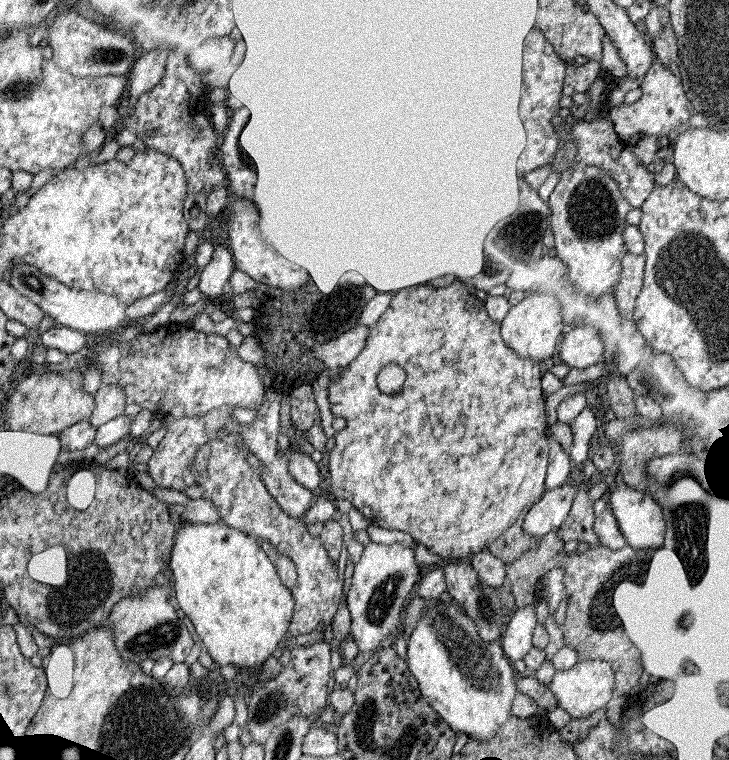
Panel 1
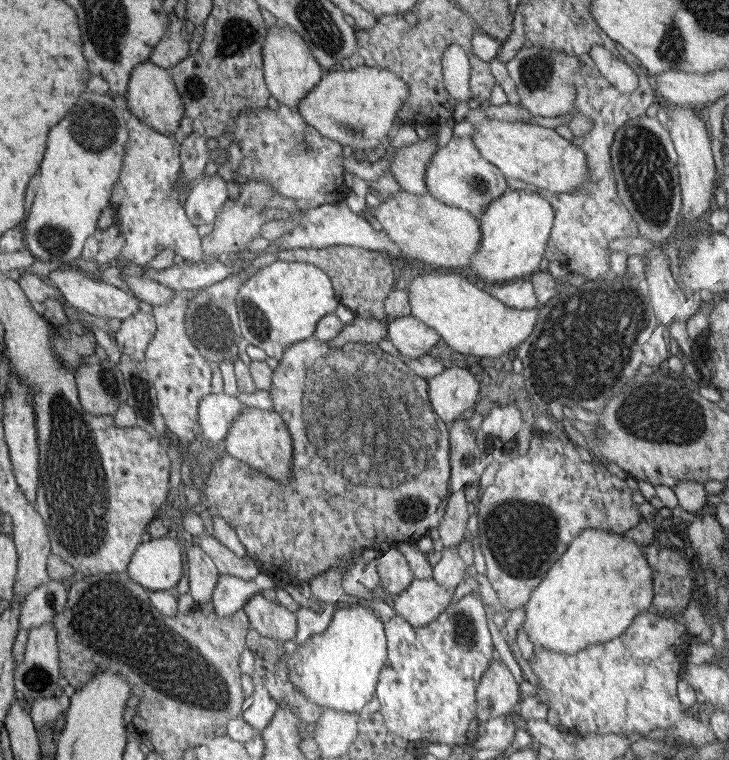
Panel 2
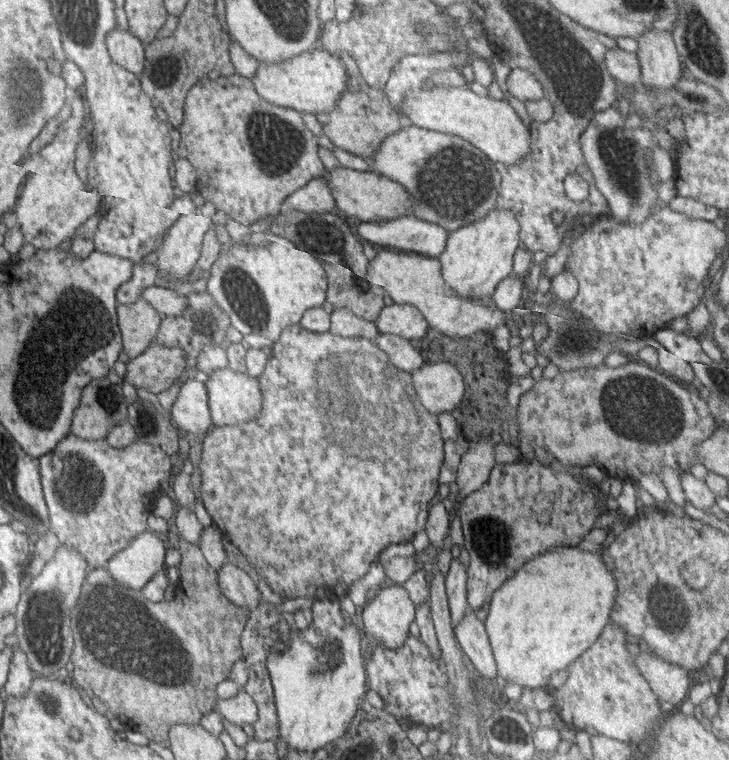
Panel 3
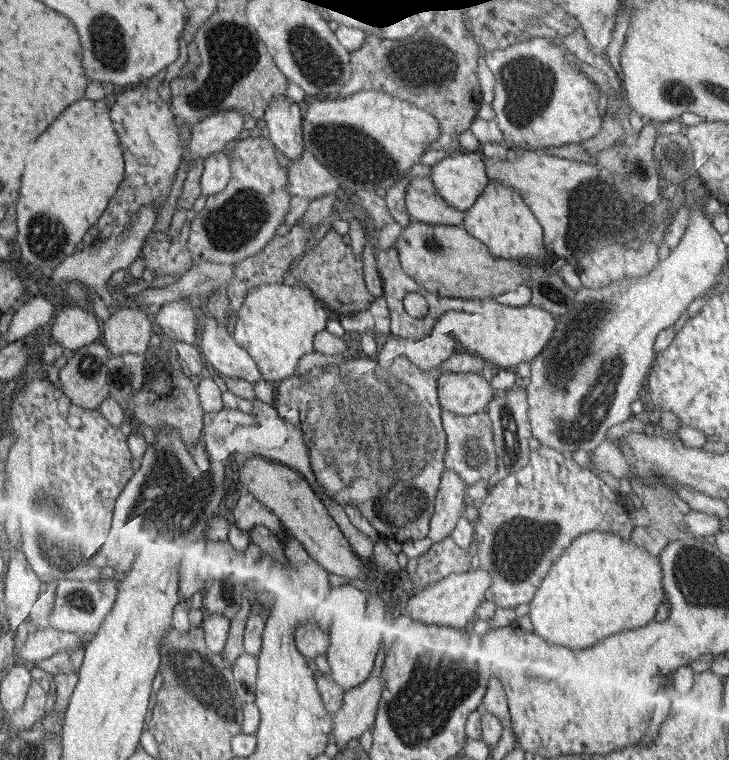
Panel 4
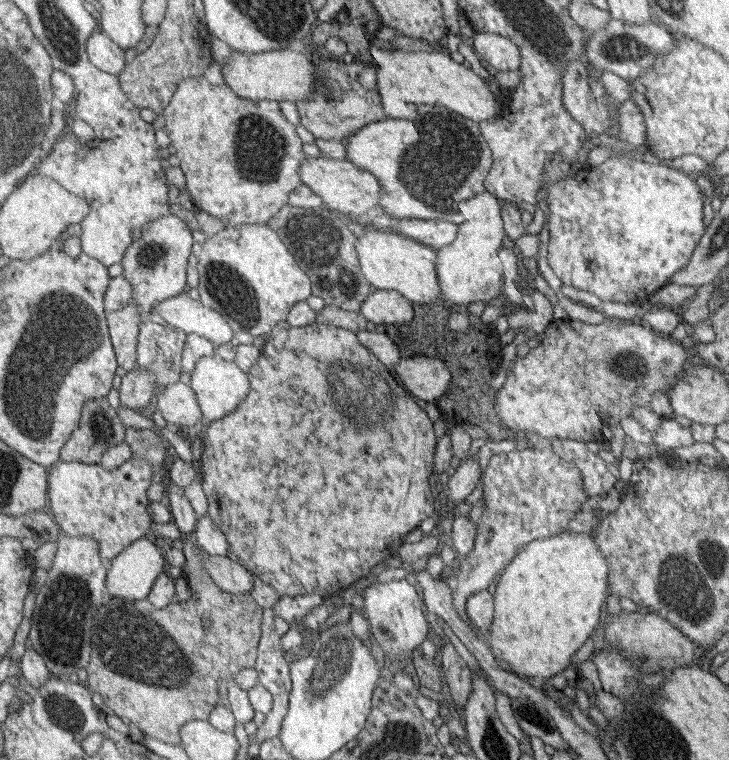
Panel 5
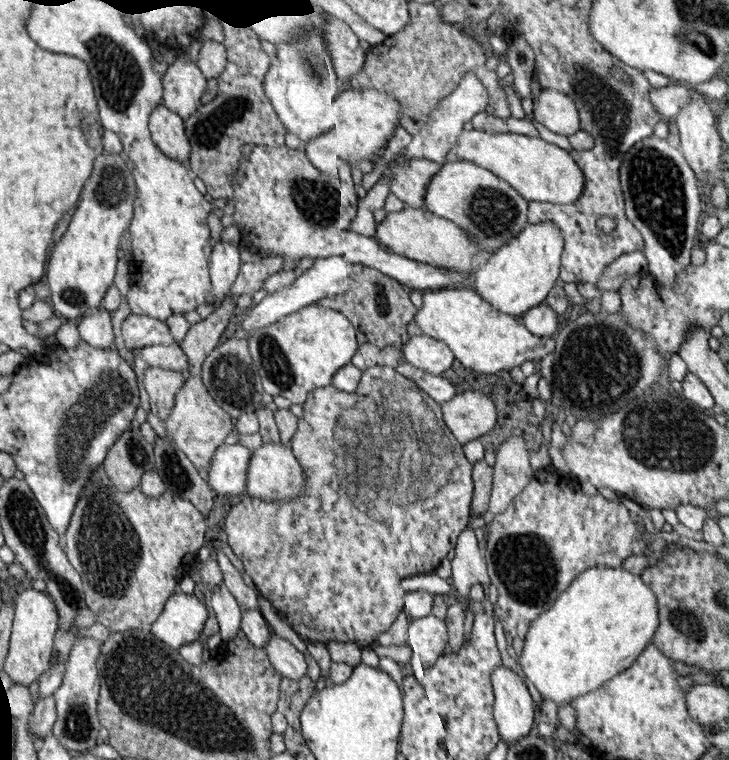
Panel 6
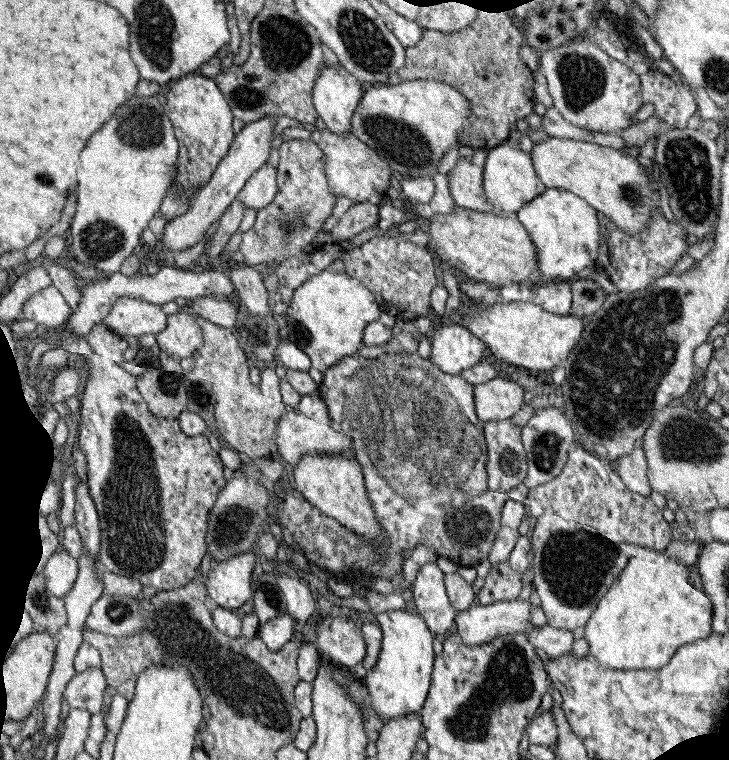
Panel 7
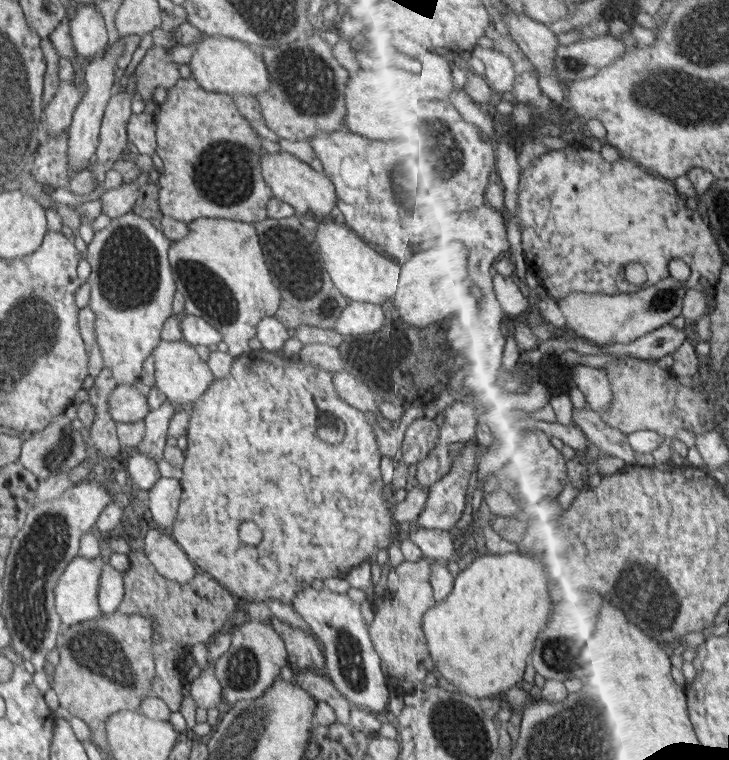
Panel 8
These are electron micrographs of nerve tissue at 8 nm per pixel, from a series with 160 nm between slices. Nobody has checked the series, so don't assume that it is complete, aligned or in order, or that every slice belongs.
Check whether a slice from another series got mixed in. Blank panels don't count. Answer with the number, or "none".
none

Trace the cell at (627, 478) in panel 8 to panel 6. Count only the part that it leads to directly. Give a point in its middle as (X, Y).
(709, 618)

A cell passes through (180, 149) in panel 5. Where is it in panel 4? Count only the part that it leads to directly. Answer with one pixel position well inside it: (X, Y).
(308, 179)

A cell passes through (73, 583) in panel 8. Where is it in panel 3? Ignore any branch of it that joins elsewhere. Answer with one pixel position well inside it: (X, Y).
(135, 566)

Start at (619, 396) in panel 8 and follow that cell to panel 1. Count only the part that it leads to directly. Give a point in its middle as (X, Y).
(39, 406)

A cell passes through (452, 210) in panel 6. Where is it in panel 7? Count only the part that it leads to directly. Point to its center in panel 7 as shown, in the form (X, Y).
(511, 183)

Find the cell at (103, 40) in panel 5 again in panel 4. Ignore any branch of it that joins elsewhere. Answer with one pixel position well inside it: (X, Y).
(152, 150)

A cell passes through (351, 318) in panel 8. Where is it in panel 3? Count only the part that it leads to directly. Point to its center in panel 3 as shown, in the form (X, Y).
(404, 320)

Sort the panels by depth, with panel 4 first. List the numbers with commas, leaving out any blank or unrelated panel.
4, 7, 2, 6, 3, 5, 1, 8

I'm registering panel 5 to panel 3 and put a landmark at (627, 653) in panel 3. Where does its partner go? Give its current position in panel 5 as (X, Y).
(647, 628)

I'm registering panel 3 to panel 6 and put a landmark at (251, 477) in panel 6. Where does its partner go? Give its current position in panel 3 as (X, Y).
(230, 420)

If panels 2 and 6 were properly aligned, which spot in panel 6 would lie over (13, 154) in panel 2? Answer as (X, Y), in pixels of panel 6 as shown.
(41, 214)

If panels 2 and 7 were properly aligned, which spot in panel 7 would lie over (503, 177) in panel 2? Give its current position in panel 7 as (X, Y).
(537, 185)

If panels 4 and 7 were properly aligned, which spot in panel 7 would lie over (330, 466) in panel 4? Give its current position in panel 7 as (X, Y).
(400, 486)

